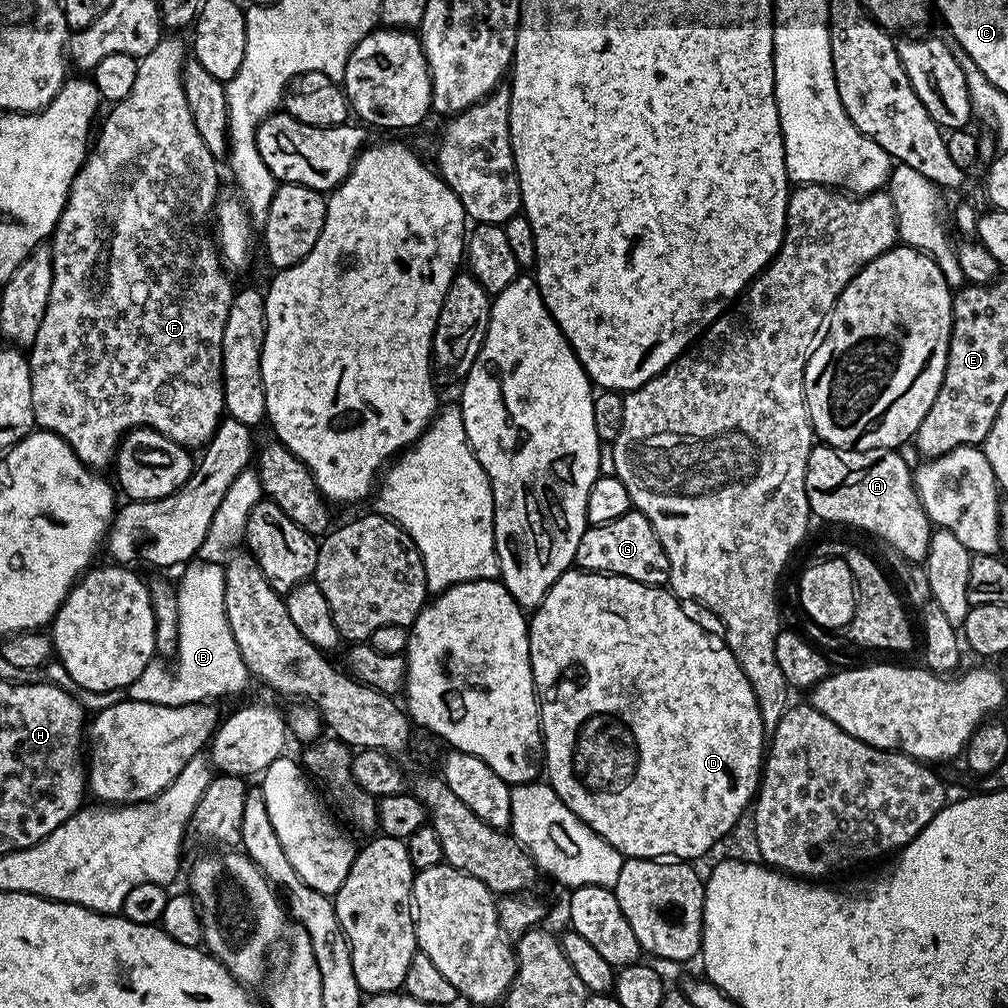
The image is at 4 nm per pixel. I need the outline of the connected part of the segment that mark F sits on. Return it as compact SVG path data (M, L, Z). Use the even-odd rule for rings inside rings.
M165 35L158 46L150 50L150 54L139 57L140 65L138 75L134 77L134 90L130 90L126 98L115 101L109 107L112 109L109 110L100 133L99 128L95 133L94 143L84 158L80 173L72 180L68 201L50 237L52 285L50 298L46 302L46 314L42 314L42 326L38 326L38 334L27 353L36 428L61 436L78 454L82 463L93 470L104 470L107 464L109 467L115 461L121 440L132 428L153 428L166 434L166 438L178 442L183 448L200 450L217 435L219 428L216 427L220 424L220 416L225 415L224 382L220 379L222 330L226 330L226 314L230 310L234 285L227 276L229 273L218 255L218 244L210 235L209 228L218 203L216 191L220 188L220 172L216 169L217 157L206 150L206 142L202 142L202 134L198 134L198 126L194 126L194 118L186 102L186 94L182 88L186 44L176 36L179 35Z

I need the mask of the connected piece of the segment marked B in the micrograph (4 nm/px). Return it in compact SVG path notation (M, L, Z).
M176 584L178 594L178 650L174 657L176 672L163 668L160 662L153 662L134 678L134 682L126 690L127 699L138 702L150 702L162 706L182 706L183 704L203 704L219 701L219 696L228 696L232 692L232 682L244 682L250 673L238 646L234 642L234 634L230 630L230 622L226 618L226 602L223 591L219 587L211 588L208 584Z

